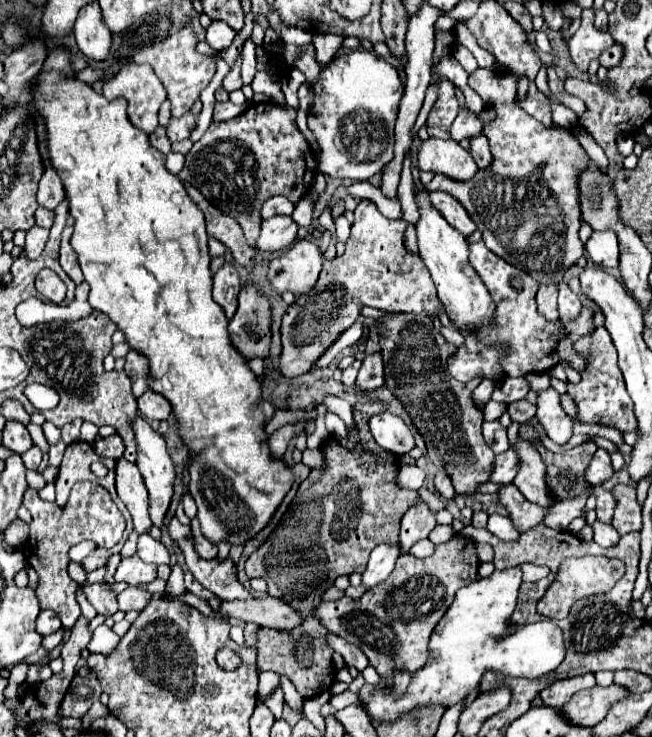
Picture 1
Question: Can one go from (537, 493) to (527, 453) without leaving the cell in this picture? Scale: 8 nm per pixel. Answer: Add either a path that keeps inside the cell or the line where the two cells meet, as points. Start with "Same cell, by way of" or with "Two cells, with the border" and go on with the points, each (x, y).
Same cell, by way of (535, 473)

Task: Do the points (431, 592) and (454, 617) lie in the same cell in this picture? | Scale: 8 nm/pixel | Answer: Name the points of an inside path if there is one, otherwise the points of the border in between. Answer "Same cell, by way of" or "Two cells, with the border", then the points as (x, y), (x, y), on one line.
Two cells, with the border (393, 668), (399, 667), (414, 672), (427, 663), (428, 643), (435, 626), (445, 615), (457, 590), (471, 585), (475, 580), (478, 580), (478, 577)

